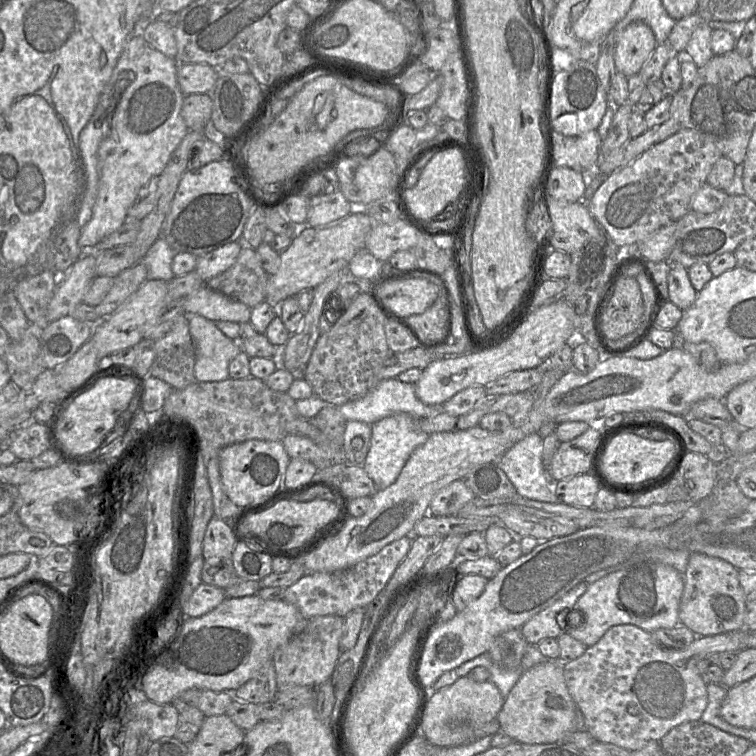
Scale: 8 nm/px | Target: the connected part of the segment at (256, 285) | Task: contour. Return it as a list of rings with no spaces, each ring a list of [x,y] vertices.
[[[242,245],[236,262],[206,285],[252,309],[266,300],[268,279],[269,275],[262,268],[256,250]]]

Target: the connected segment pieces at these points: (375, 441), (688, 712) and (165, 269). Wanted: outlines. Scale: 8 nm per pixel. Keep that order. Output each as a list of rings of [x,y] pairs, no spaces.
[[[397,378],[383,379],[364,397],[338,407],[342,416],[349,420],[371,425],[370,446],[363,469],[372,479],[377,490],[390,486],[400,474],[411,453],[428,439],[419,428],[417,418],[431,417],[444,412],[442,405],[427,405],[415,393],[415,384]]]
[[[635,625],[612,626],[582,656],[562,664],[569,693],[584,717],[585,730],[597,742],[614,744],[633,752],[650,741],[660,741],[672,728],[682,723],[700,720],[707,706],[708,694],[697,670],[697,662],[711,653],[738,653],[746,649],[749,633],[753,632],[743,628],[713,636],[697,636],[685,649],[670,650],[659,646],[651,633]]]
[[[160,236],[141,260],[148,271],[148,280],[171,281],[175,277],[172,261],[176,252]]]

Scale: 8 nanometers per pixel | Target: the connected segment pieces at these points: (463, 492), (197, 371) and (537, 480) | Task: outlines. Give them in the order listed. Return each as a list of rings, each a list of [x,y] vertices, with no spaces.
[[[459,479],[441,488],[431,499],[429,513],[438,516],[456,516],[475,494],[464,480]]]
[[[187,314],[189,331],[195,348],[194,376],[196,382],[220,382],[229,378],[229,364],[241,350],[240,344],[228,338],[215,322],[196,314]]]
[[[538,433],[527,435],[500,458],[498,466],[505,472],[519,495],[541,502],[560,502],[554,491],[554,482],[542,461],[543,437]]]

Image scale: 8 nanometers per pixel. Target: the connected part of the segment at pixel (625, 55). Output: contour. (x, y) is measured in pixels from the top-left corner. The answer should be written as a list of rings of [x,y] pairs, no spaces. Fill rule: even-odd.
[[[642,21],[629,24],[621,32],[614,49],[617,72],[627,78],[636,75],[658,43],[652,29]]]

